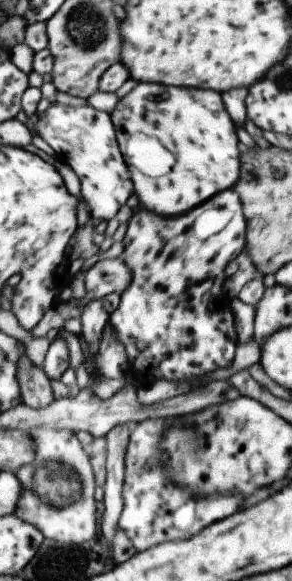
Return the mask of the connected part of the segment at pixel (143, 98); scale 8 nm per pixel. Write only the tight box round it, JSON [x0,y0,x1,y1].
[112,82,242,215]

